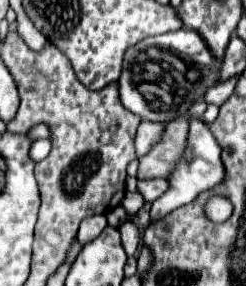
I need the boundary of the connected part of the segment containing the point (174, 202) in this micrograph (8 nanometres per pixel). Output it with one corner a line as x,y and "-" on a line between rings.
191,117
189,119
189,151
185,151
185,159
177,163
177,171
167,179
169,189
157,201
153,201
151,219
161,219
169,211
191,203
201,191
213,189
217,183
221,183
223,177
225,177
225,169
219,159
217,139
213,137
213,133
209,131
209,125
201,117

